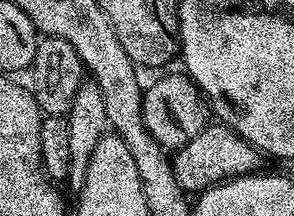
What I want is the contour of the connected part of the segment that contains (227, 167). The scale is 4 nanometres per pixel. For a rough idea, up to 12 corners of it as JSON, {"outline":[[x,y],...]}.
{"outline":[[223,124],[175,151],[185,192],[255,175],[261,151]]}

